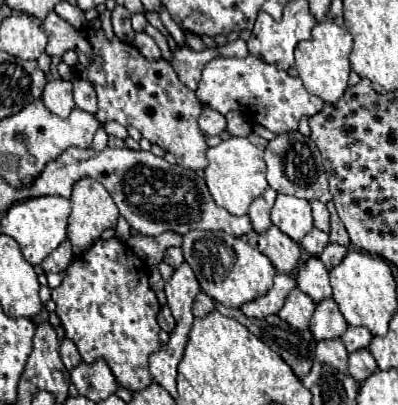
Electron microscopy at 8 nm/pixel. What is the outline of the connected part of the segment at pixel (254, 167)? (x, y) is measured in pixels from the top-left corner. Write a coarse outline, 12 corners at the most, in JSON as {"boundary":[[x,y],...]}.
{"boundary":[[247,138],[207,150],[205,182],[235,216],[267,188],[263,150]]}

